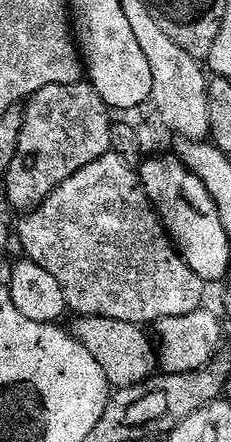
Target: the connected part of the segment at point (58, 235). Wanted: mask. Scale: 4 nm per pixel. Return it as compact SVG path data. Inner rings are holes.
M109 153L101 156L101 160L93 160L93 164L81 168L81 172L77 172L72 178L65 180L65 184L57 187L36 210L30 211L24 218L27 219L23 223L20 221L17 226L17 242L19 240L23 245L24 252L27 253L24 254L26 261L41 264L41 268L45 268L45 272L49 272L49 276L53 276L53 280L57 280L57 284L61 284L61 292L67 301L68 311L74 312L76 310L74 312L76 315L84 318L101 316L109 320L125 320L134 326L146 327L147 322L158 324L160 320L169 316L189 316L204 305L204 282L196 276L193 268L189 268L189 264L185 264L185 260L175 249L170 236L163 229L163 222L147 199L147 193L143 191L143 184L139 181L138 173L133 169L132 163L126 162L121 156Z

